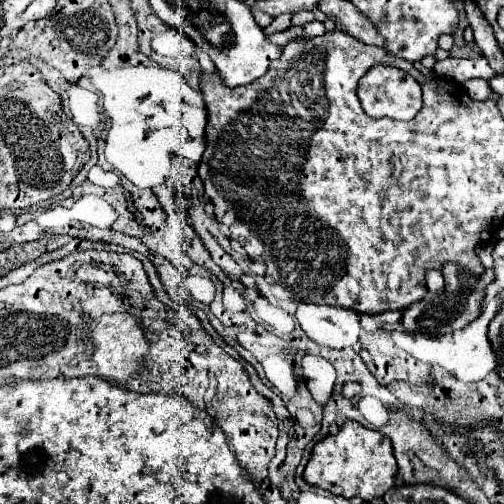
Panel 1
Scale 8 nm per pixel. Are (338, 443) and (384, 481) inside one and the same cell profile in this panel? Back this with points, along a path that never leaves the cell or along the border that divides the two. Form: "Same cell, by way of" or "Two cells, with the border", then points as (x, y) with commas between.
Same cell, by way of (342, 441), (376, 465)

